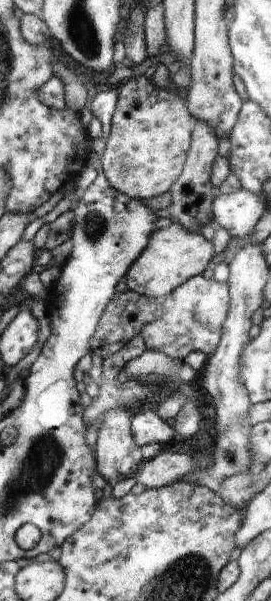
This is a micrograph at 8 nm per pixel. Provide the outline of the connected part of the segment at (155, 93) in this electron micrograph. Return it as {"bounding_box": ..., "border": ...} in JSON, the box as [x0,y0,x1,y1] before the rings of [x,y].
{"bounding_box":[101,75,196,201],"border":[[[145,75],[126,79],[118,89],[111,131],[101,154],[102,170],[118,192],[140,201],[148,200],[170,190],[182,174],[196,120],[180,94],[162,90]]]}

